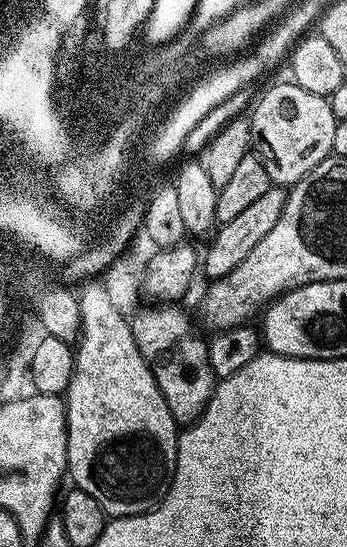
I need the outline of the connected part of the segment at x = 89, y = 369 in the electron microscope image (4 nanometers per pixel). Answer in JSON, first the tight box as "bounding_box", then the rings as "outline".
{"bounding_box":[65,282,177,517],"outline":[[[102,282],[91,283],[83,292],[78,292],[79,300],[79,338],[74,348],[75,364],[71,373],[71,380],[65,392],[65,406],[67,408],[67,469],[66,474],[72,479],[78,490],[89,493],[97,505],[101,505],[103,514],[108,517],[129,517],[130,515],[143,515],[155,506],[157,500],[167,494],[171,484],[171,476],[175,473],[177,461],[177,424],[175,418],[169,413],[169,407],[165,405],[165,397],[161,397],[161,389],[145,361],[141,357],[141,349],[137,349],[137,341],[131,332],[131,324],[125,318],[124,312],[111,303],[107,291]]]}

